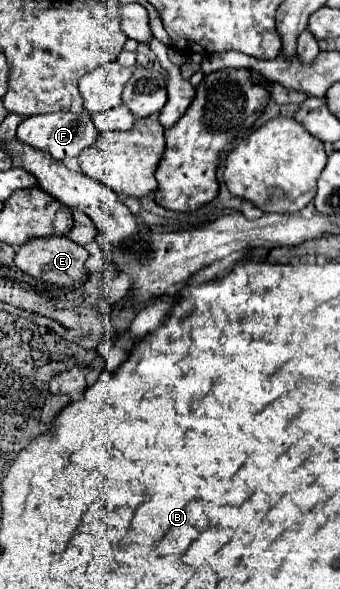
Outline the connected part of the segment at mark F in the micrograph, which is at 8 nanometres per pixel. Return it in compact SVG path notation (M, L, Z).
M46 113L46 115L34 115L34 117L26 117L20 125L18 125L18 133L16 133L16 141L22 145L30 145L34 149L46 151L52 155L52 159L62 161L66 157L78 157L86 147L90 147L96 141L98 129L92 123L90 113Z

